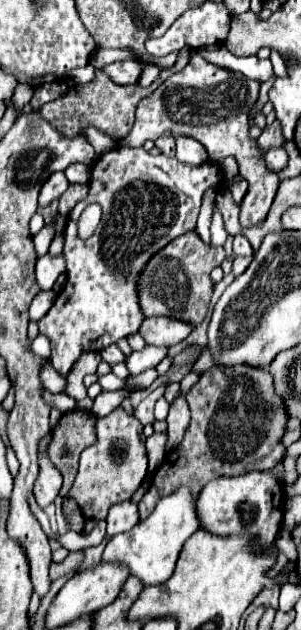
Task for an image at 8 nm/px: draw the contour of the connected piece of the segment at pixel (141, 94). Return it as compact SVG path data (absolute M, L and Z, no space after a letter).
M180 51L176 64L169 69L161 69L156 81L146 88L115 85L113 81L109 81L109 77L101 69L97 69L93 81L89 81L85 85L75 85L63 97L45 103L41 107L41 117L49 121L53 127L61 129L63 136L69 139L77 137L83 127L89 126L97 127L102 132L107 133L109 137L113 137L113 139L121 139L121 137L125 137L129 133L129 129L133 125L133 115L135 115L137 101L141 101L144 97L151 95L163 81L183 69L189 63L190 56L190 51Z

